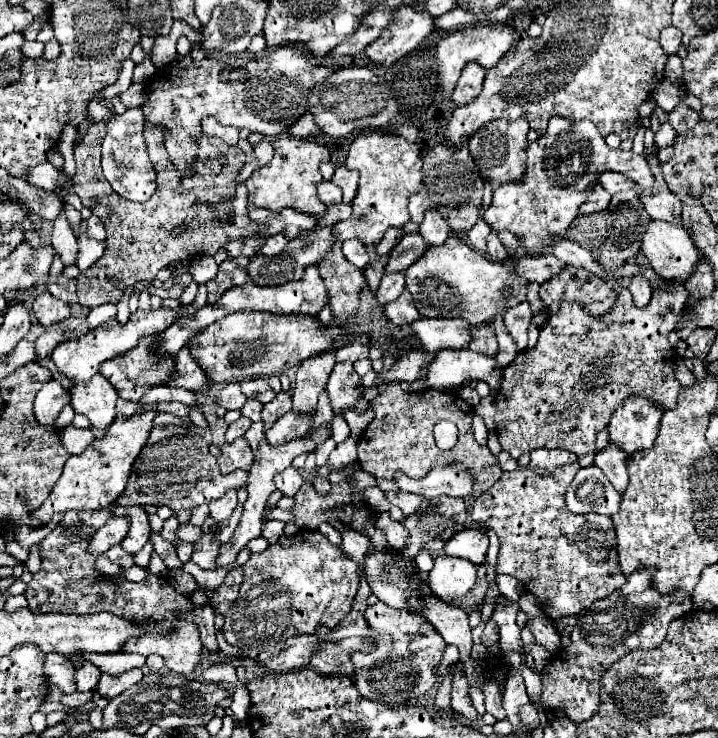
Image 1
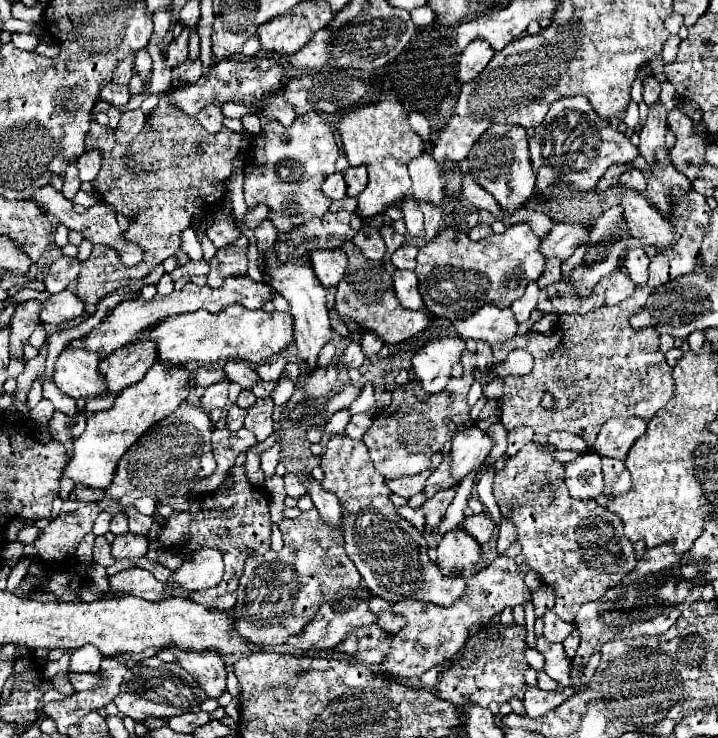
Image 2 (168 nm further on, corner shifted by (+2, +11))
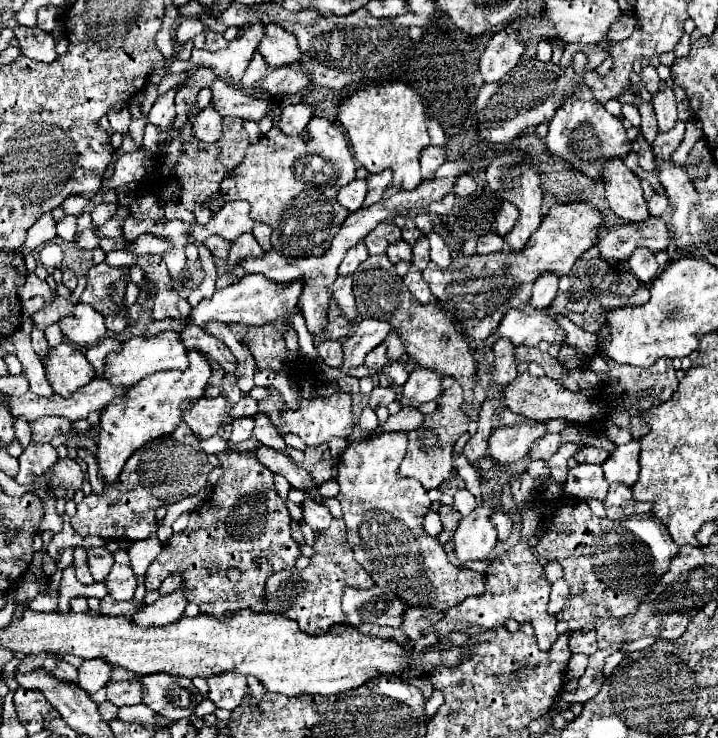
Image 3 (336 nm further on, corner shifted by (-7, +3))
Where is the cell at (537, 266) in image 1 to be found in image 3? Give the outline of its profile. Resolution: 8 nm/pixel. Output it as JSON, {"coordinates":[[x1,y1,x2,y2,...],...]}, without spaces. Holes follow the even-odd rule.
{"coordinates":[[649,218,643,224,627,224,621,228,603,228,599,242,595,244,601,250,603,258,615,258,615,260,627,260,635,248,647,246,653,252,661,252,671,244,671,232,667,228,667,222,663,218]]}

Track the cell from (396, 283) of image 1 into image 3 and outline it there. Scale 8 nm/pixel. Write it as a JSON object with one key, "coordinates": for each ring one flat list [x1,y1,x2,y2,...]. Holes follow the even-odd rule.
{"coordinates":[[421,234,413,246,413,266,425,270,427,264,429,264,429,240,427,234]]}

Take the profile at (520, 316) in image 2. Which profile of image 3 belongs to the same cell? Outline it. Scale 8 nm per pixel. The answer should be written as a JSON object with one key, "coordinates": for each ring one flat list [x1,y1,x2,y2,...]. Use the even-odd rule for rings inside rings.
{"coordinates":[[553,272,541,274,535,280,533,296,531,296,531,302,533,302,535,308,543,310,543,308,547,308,553,302,553,298,557,296,557,282,559,282,559,276,553,274]]}

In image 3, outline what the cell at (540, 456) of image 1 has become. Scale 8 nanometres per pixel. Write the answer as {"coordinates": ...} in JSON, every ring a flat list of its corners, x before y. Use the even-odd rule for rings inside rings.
{"coordinates":[[585,446,581,448,581,452,575,456,575,460,579,464,603,464,609,458,609,450,603,448,595,448,595,446]]}

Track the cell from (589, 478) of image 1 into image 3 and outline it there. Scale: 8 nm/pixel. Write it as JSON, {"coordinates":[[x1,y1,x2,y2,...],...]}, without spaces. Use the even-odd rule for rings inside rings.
{"coordinates":[[579,464,575,468,569,470,569,478,565,484,565,492,587,500,587,498,595,498,595,500,605,500,609,490,609,484,603,476,603,468,597,464]]}

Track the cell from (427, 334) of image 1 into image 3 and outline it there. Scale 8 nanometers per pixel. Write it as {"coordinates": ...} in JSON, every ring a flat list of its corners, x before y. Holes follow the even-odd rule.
{"coordinates":[[521,304,525,310,515,308,503,316,497,332,499,336,511,338,513,344,519,346,537,346,541,340,549,344,565,344,563,328,545,316,543,310,537,310,533,304]]}

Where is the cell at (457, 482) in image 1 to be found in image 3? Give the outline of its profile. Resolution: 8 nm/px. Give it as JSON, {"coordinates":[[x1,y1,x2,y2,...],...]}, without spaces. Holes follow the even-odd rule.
{"coordinates":[[527,420,521,424,513,424,509,428,499,428,489,438,489,454,501,464,509,466,517,460,521,460,531,444,537,438,543,438,547,434,547,424,539,420]]}

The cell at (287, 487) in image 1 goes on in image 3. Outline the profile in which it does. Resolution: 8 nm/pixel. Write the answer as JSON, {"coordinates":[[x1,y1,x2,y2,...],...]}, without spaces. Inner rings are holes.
{"coordinates":[[307,498,305,500,305,504,303,504,305,508,303,508,303,520,311,526,311,530,317,534,317,532,323,532,325,528,329,528,329,524,331,524,331,512,327,510,327,506,323,506,323,504,317,504,315,500,311,500,311,498]]}

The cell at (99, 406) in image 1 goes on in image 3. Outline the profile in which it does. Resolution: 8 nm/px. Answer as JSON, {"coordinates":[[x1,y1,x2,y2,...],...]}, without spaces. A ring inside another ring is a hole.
{"coordinates":[[67,342,49,348,43,364,53,392,63,398,71,396,77,388,89,384,95,378,95,370,87,362,85,354]]}

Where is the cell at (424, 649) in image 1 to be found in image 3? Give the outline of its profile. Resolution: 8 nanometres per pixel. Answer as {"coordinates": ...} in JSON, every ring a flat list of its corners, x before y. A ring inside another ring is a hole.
{"coordinates":[[521,536,521,540,511,550,495,558,489,570,485,572,485,578,487,578,485,596,471,596,469,600,463,600,457,608,449,608,445,612,441,624,437,624,439,642,433,648,425,650,421,656,423,668,435,668,437,664,453,664,461,660,463,652,467,650,451,648,449,652,445,652,439,646,445,644,445,636,449,636,449,632,469,628,469,624,481,624,483,628,495,628,495,626,503,626,507,618,515,618,519,624,529,622,535,628,535,638,541,648,551,648,551,644,557,640,557,630,555,630,557,618,547,612,551,584,545,578,545,570,541,562,535,558,535,554,529,548,529,538]]}

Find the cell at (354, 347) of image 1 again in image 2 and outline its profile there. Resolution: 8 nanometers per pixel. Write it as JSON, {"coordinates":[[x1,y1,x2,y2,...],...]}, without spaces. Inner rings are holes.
{"coordinates":[[364,332,362,338,360,338,360,346,362,346,364,356,370,358,370,356,374,356,374,354,380,352,380,348,384,346,384,342,382,342,376,334,372,334,372,332]]}

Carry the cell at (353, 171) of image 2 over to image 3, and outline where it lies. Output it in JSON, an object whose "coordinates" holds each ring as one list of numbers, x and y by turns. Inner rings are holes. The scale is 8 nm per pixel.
{"coordinates":[[385,170,381,174,371,174,369,180,367,180,369,182,369,192,367,192,367,198,365,198,365,204,363,206,371,206,377,200,381,200,383,194,385,194,385,190,391,184,391,178,393,178,393,172,391,170]]}

